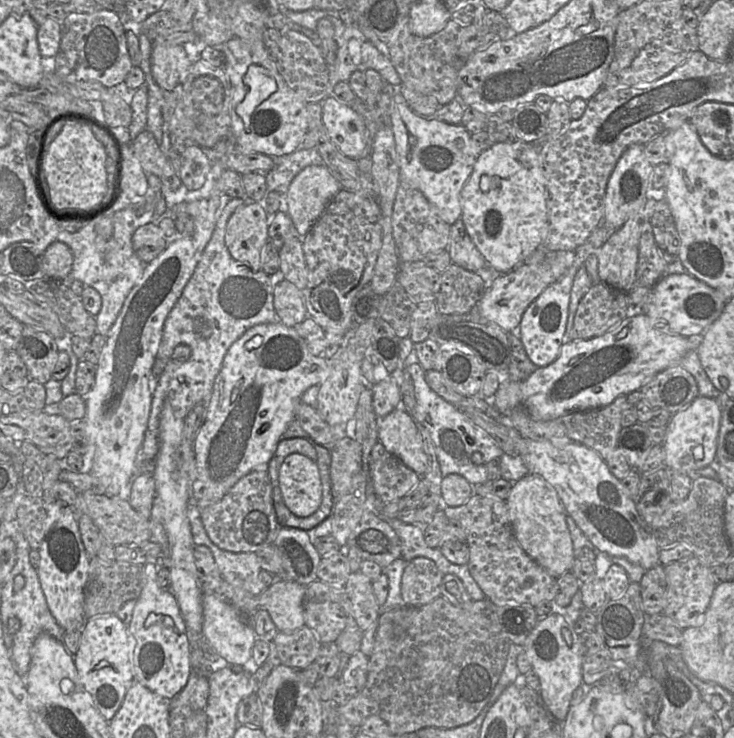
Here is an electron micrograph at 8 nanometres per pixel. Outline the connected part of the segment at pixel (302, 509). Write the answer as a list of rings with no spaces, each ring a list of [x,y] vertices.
[[[288,455],[279,470],[279,487],[287,508],[298,517],[312,515],[322,501],[318,466],[305,455]]]

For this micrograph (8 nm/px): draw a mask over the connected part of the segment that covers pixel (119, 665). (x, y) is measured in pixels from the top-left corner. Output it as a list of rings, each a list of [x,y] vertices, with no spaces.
[[[104,614],[85,620],[74,663],[80,682],[91,694],[99,712],[108,722],[119,710],[135,680],[133,651],[134,638],[116,614]]]

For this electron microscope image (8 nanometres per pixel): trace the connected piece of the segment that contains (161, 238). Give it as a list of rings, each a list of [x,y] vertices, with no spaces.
[[[153,222],[138,227],[132,237],[135,254],[144,263],[154,260],[166,247],[166,237]]]

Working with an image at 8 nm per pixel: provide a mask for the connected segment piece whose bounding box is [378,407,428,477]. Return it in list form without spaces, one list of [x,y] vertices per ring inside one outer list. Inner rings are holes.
[[[402,407],[378,418],[378,440],[388,452],[419,476],[425,474],[428,458],[417,422]]]

